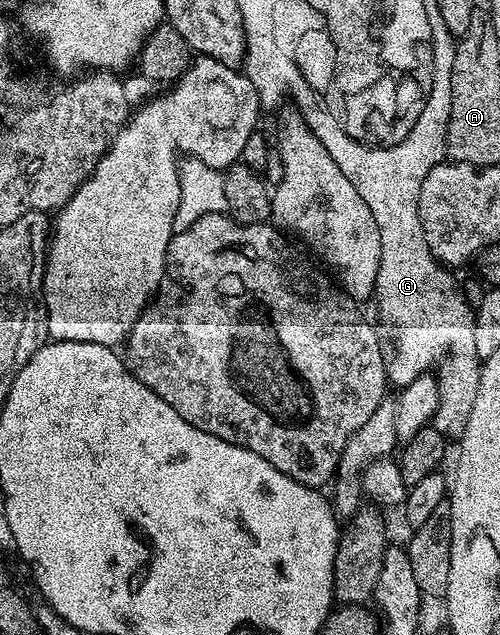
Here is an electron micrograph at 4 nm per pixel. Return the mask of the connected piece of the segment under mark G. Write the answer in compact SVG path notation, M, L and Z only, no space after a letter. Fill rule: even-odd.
M429 120L422 130L422 137L410 135L404 145L392 149L392 153L368 153L368 149L352 145L352 137L346 135L342 127L334 129L332 135L336 137L334 143L344 149L350 143L352 175L346 175L346 179L354 183L354 191L358 191L366 207L370 207L370 215L374 215L382 239L374 302L392 340L392 353L390 349L390 356L384 363L387 380L397 387L409 385L441 360L438 372L440 398L430 425L446 439L459 439L466 431L480 382L482 361L474 347L476 315L473 306L468 306L459 283L430 251L418 215L418 191L422 191L422 179L426 179L436 165L446 161L445 122Z

